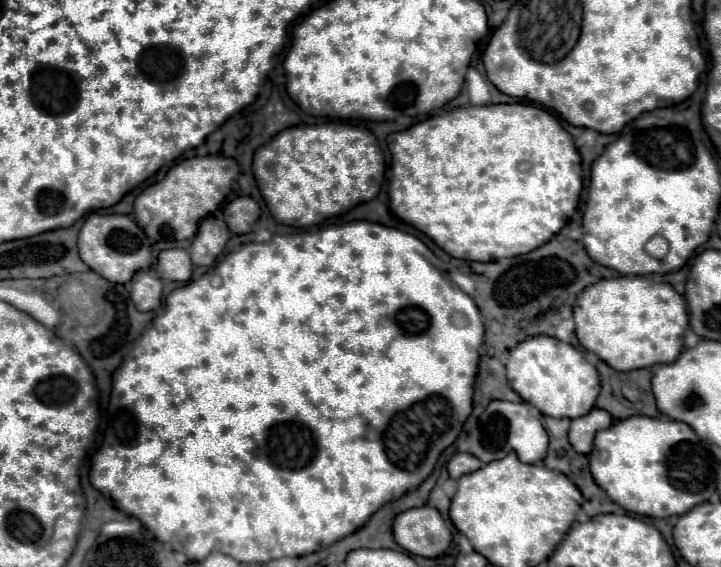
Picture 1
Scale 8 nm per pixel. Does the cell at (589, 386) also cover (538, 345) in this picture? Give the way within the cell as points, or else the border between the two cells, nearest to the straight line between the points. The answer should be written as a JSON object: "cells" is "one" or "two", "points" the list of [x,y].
{"cells":"one","points":[[559,372]]}

